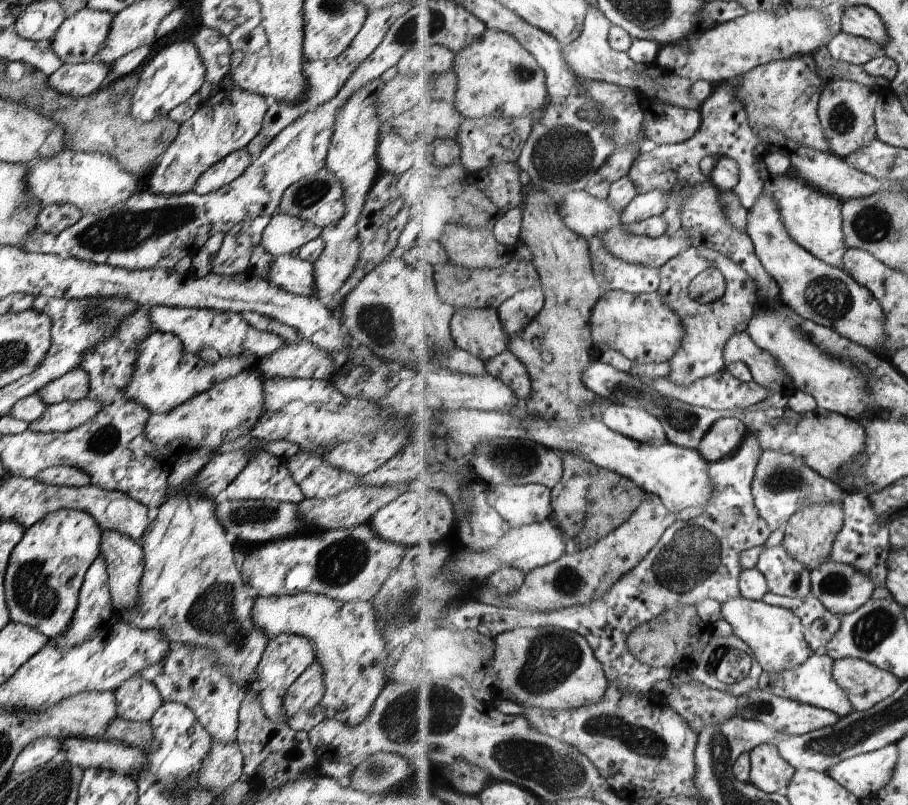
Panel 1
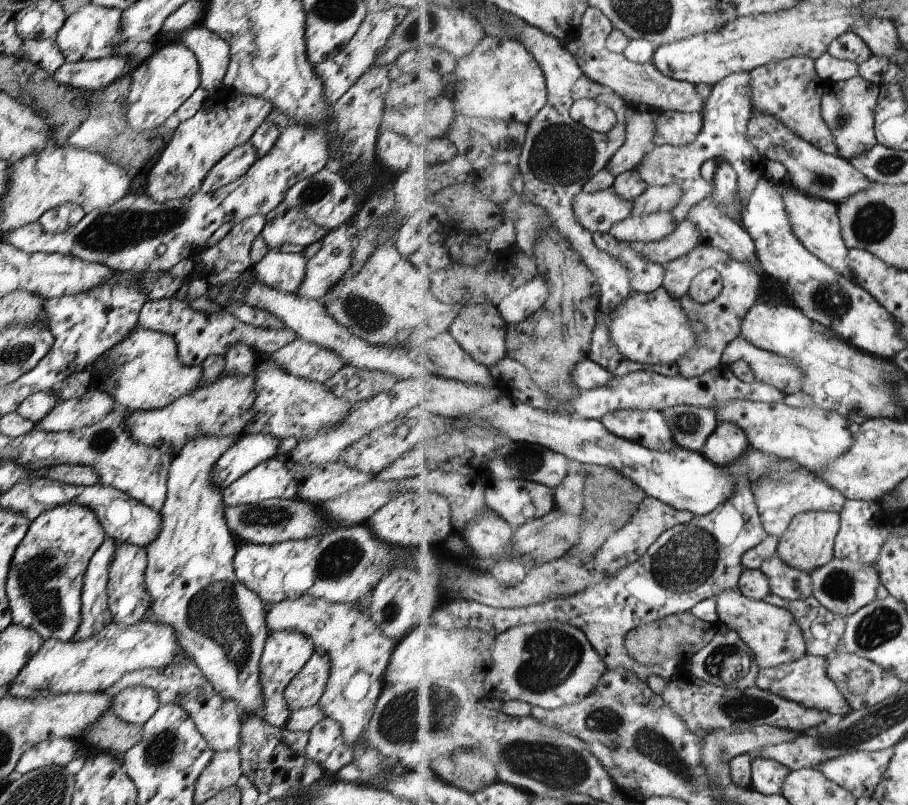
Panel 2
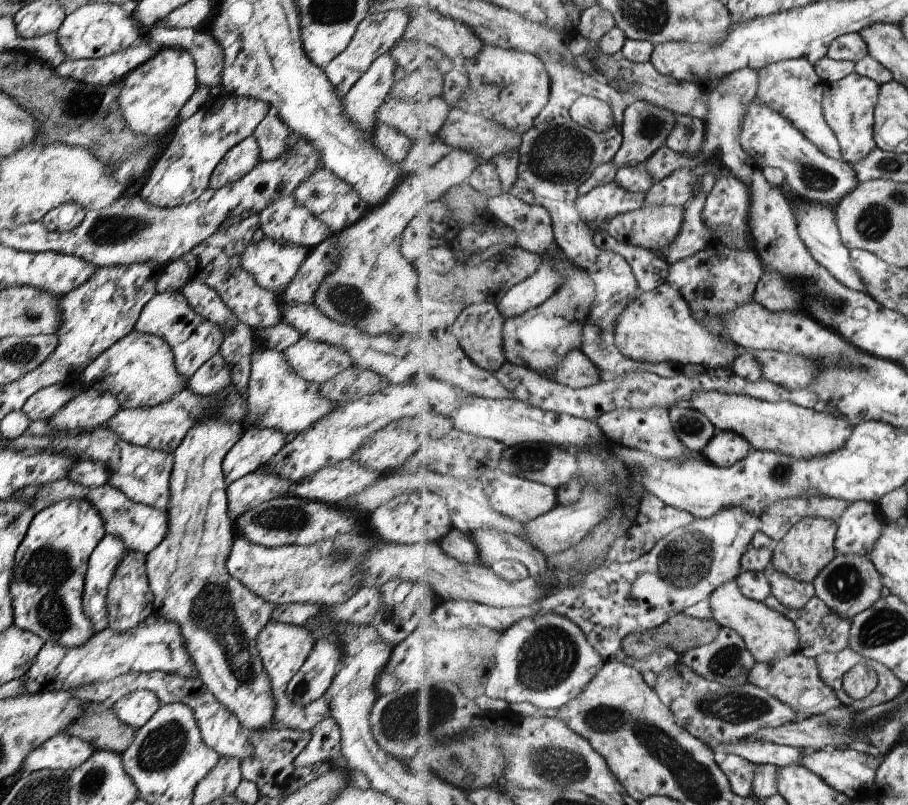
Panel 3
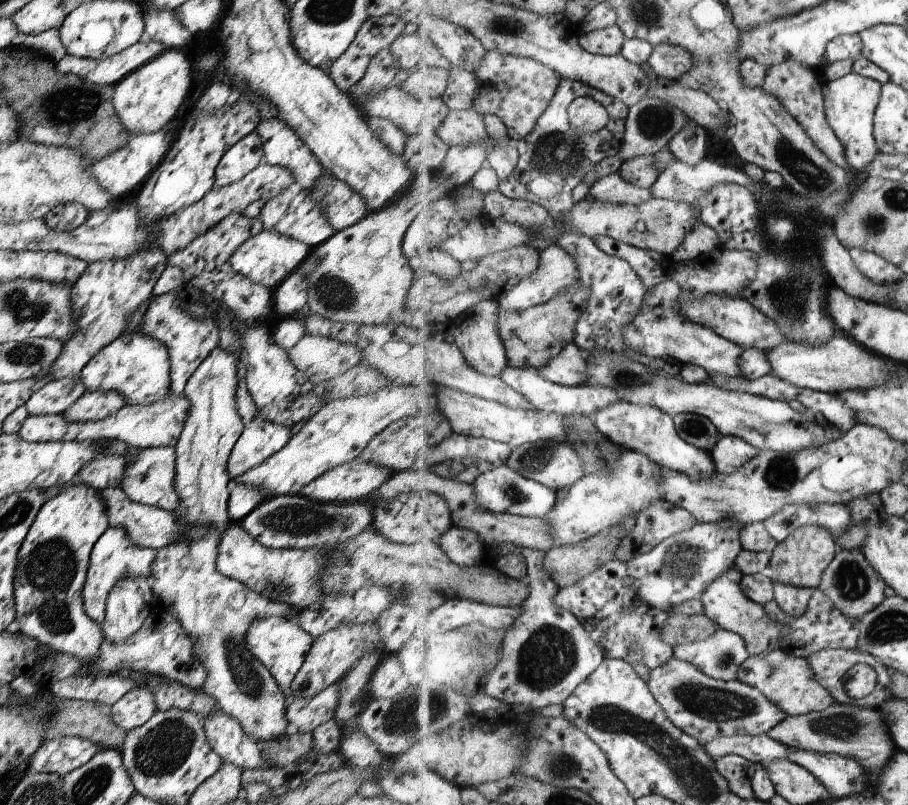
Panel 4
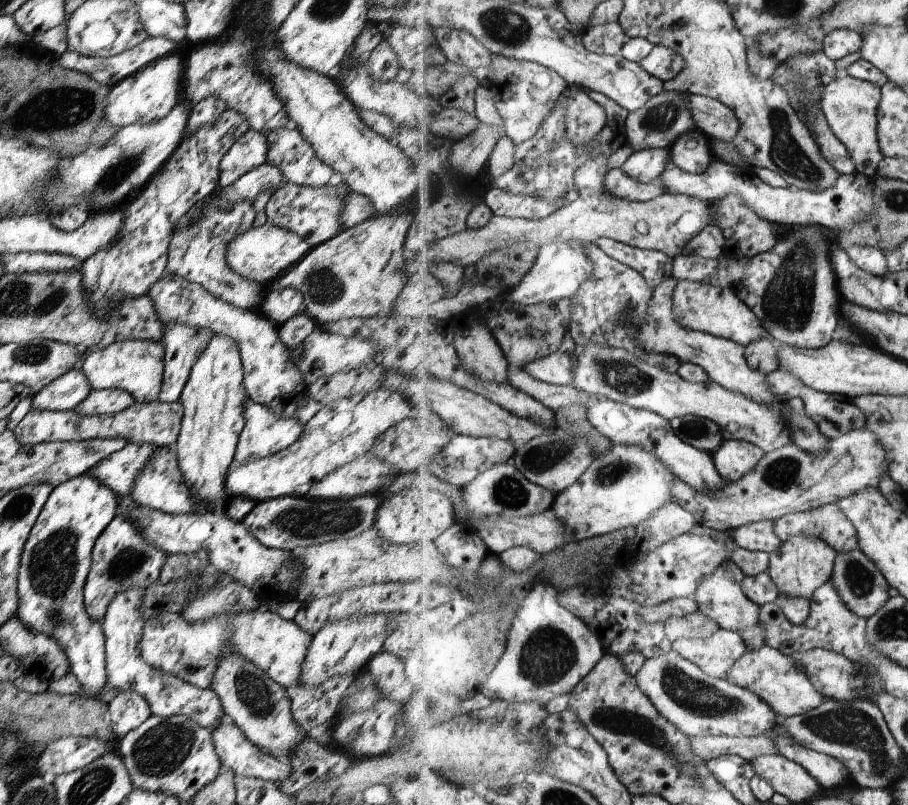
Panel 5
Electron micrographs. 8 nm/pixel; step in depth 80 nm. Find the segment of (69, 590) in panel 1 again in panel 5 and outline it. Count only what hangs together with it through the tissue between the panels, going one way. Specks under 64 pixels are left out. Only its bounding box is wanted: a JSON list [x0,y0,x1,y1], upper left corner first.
[15,473,116,700]

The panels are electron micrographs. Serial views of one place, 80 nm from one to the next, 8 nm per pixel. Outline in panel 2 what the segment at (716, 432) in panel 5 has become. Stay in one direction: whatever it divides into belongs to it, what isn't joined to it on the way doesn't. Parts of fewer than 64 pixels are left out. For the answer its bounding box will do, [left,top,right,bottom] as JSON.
[662,405,718,453]

